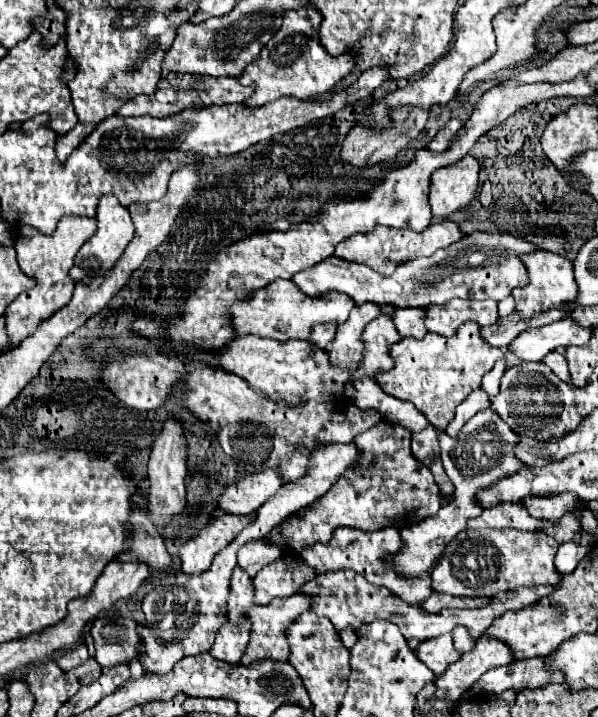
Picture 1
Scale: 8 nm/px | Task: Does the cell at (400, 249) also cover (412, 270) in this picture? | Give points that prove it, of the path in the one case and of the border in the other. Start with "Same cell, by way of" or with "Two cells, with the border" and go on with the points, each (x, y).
Two cells, with the border (365, 266), (370, 267), (381, 275), (389, 276), (397, 270), (401, 263), (421, 257), (430, 257), (439, 249), (446, 249)

